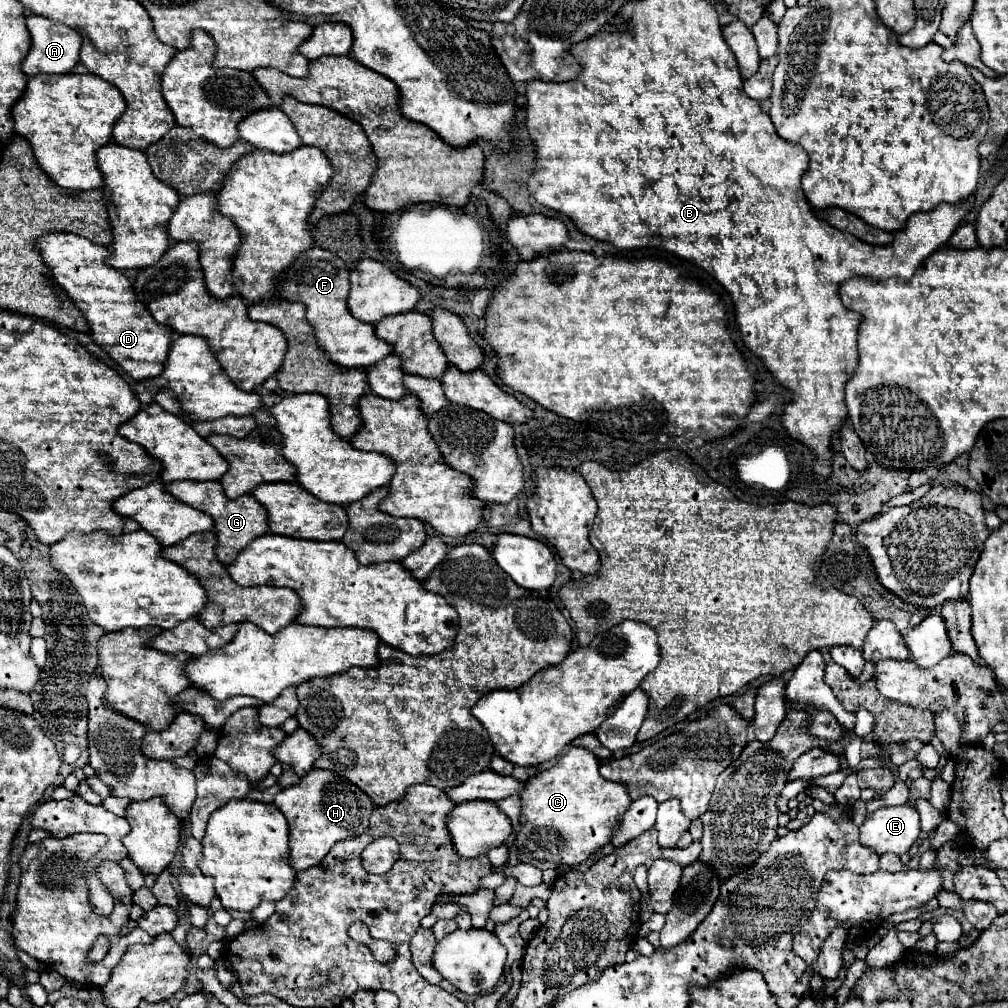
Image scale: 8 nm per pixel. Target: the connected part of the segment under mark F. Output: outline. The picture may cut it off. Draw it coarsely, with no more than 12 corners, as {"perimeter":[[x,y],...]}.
{"perimeter":[[310,248],[278,294],[306,304],[326,356],[368,368],[394,348],[348,308],[346,262]]}

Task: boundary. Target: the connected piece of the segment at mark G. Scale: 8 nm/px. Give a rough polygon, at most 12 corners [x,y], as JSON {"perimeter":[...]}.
{"perimeter":[[178,482],[166,490],[210,514],[216,556],[232,564],[270,532],[268,512],[246,494],[230,502],[218,482]]}

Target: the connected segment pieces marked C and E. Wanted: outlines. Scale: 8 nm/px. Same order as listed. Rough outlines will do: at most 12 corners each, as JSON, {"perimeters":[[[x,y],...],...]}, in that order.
{"perimeters":[[[572,746],[522,792],[522,862],[584,862],[630,810]],[[912,804],[884,806],[860,826],[878,854],[906,854],[920,836]]]}

